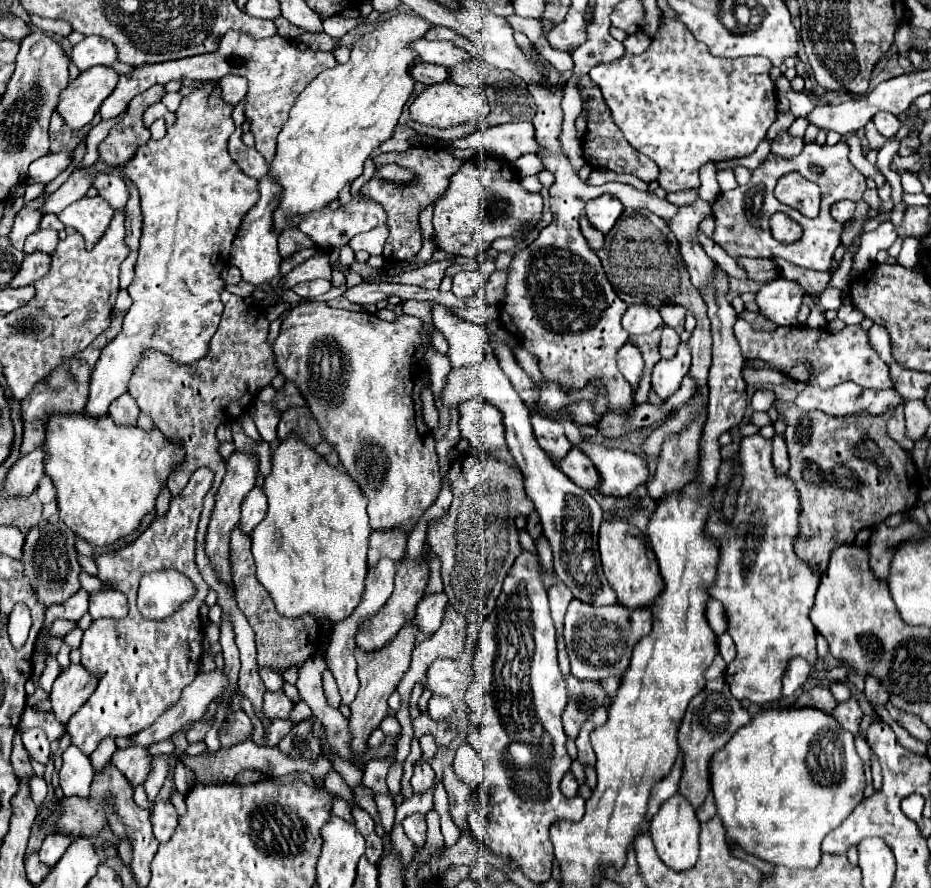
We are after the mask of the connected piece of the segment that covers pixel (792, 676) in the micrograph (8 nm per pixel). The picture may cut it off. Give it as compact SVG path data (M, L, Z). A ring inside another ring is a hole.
M792 658L790 664L788 664L788 670L784 674L784 680L782 680L782 684L784 684L784 696L792 696L798 688L802 688L804 682L808 680L810 672L812 672L812 668L808 666L806 660Z

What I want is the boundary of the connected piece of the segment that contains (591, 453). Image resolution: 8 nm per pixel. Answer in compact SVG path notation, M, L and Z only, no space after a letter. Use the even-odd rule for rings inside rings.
M562 420L562 426L564 426L564 432L566 432L566 436L570 438L570 442L572 442L574 446L578 446L578 448L592 460L594 468L598 470L598 474L600 474L600 484L598 484L596 492L598 492L600 496L626 498L626 496L630 496L630 492L632 492L638 484L644 484L644 482L646 482L646 478L648 478L648 464L646 464L640 456L636 456L636 454L632 454L632 452L626 452L626 450L620 450L620 448L610 448L610 446L604 446L604 444L588 442L588 440L580 434L580 430L578 430L572 422L568 422L568 420Z

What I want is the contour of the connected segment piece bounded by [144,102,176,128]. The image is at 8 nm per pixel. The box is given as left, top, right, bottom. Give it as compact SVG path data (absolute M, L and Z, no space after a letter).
M162 102L152 104L152 106L144 112L144 124L146 124L146 128L150 128L150 126L152 126L152 122L154 122L154 120L158 120L158 118L164 118L164 120L166 120L166 124L168 124L168 126L172 126L172 124L174 124L174 120L176 120L176 114L174 114L174 112L170 112L170 110L166 110L166 106L164 106Z

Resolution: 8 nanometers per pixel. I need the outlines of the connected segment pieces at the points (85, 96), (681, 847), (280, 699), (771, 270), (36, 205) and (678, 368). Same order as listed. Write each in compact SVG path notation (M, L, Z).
M94 66L82 72L62 92L56 112L72 128L82 128L90 124L106 96L114 92L118 76L120 74L112 66Z
M674 794L670 800L666 800L660 806L660 810L654 814L652 826L650 826L652 842L654 842L654 848L660 856L660 860L668 868L674 868L676 872L690 870L696 864L696 858L698 858L698 832L700 832L700 822L694 814L694 808L688 804L688 800L684 800L678 794Z
M266 692L264 694L264 714L272 718L288 718L294 708L292 700L284 692Z
M746 258L746 260L738 260L738 262L746 268L750 280L770 282L774 278L780 278L780 272L778 272L778 266L774 264L774 260L758 260L758 258L750 260L750 258Z
M42 194L42 196L38 196L36 200L28 202L28 204L16 214L16 220L14 220L14 226L12 226L10 234L8 234L8 240L10 240L12 246L16 246L18 250L22 250L24 240L26 240L32 232L36 232L36 230L40 228L40 220L42 220L42 216L44 216L42 204L46 204L44 200L46 200L46 194Z
M682 340L676 356L672 360L660 360L652 370L652 390L656 392L660 402L664 402L680 388L680 382L688 374L688 370L690 370L690 350Z

